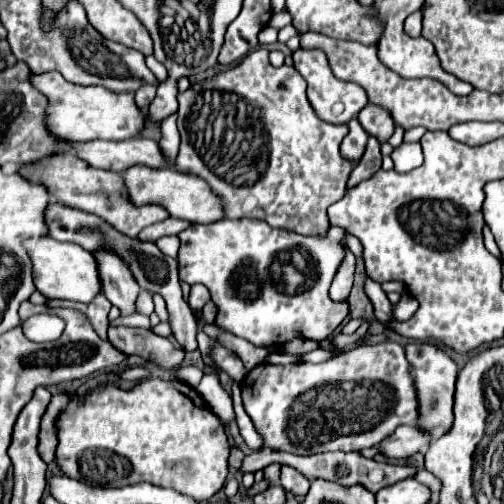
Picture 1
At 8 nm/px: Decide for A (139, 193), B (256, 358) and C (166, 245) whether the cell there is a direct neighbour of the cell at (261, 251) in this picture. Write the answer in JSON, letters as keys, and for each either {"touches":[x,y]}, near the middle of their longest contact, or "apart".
{"A":{"touches":[208,223]},"B":{"touches":[243,338]},"C":{"touches":[178,246]}}

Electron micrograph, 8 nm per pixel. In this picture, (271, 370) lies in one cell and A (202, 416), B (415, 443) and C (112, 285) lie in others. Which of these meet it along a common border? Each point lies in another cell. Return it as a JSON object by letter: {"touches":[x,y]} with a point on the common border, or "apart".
{"A":"apart","B":{"touches":[395,430]},"C":"apart"}

